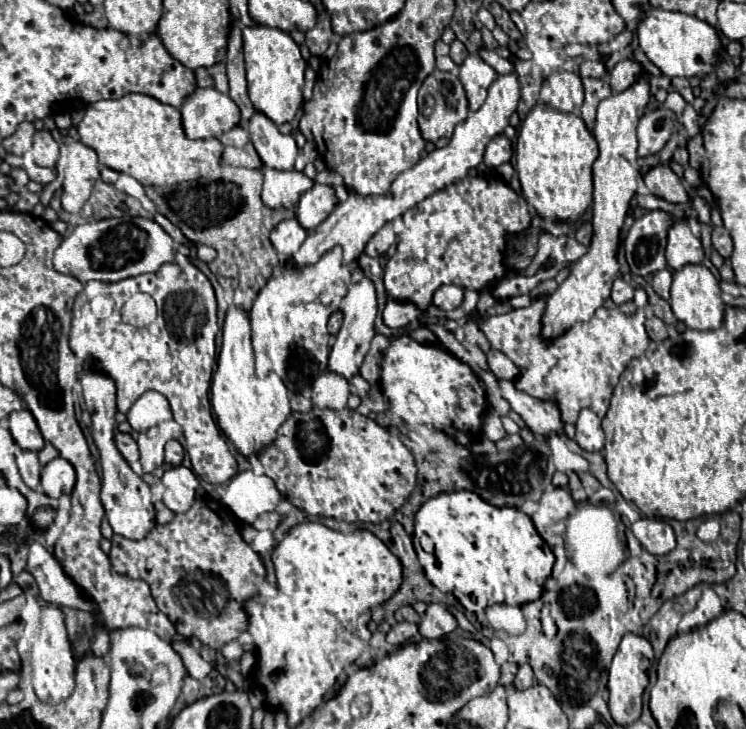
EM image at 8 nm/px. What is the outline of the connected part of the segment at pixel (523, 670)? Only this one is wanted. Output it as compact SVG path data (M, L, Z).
M518 665L518 673L516 673L516 679L514 679L514 687L516 689L528 689L534 685L534 673L532 673L532 667L530 665Z

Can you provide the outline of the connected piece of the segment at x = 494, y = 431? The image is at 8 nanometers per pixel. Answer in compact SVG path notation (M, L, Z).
M486 413L484 419L482 419L482 433L490 439L490 441L498 441L502 439L506 433L504 433L504 427L500 423L500 417L494 415L494 413Z

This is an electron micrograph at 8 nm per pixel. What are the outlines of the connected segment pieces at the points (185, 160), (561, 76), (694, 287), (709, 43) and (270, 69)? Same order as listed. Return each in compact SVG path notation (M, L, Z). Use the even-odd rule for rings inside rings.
M126 93L120 99L90 103L76 123L76 131L80 143L96 153L100 165L130 175L142 185L194 181L220 165L222 143L218 139L190 141L182 131L178 109L144 93Z
M556 71L550 73L540 91L540 101L554 111L574 111L584 103L584 87L578 73Z
M690 263L690 265L684 265L682 269L674 271L670 293L672 293L670 307L672 307L674 317L678 321L686 323L690 329L716 329L722 325L724 303L720 299L720 285L708 267L704 267L700 263Z
M644 5L644 19L638 23L636 27L636 39L638 39L638 45L642 49L642 53L668 77L702 77L704 73L712 73L714 67L718 65L720 61L720 41L718 41L718 35L714 31L714 27L710 27L708 23L696 19L694 15L686 15L686 13L680 13L680 11L666 11L666 9L660 9L660 7L650 7L650 5Z
M244 27L244 59L246 59L246 79L248 97L256 113L262 113L274 125L292 123L302 105L302 87L306 61L300 55L296 41L280 29L272 27Z

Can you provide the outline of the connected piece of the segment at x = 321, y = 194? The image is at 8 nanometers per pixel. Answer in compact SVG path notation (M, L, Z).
M314 183L312 189L308 189L296 205L296 221L306 229L316 229L334 209L334 193L326 185Z

